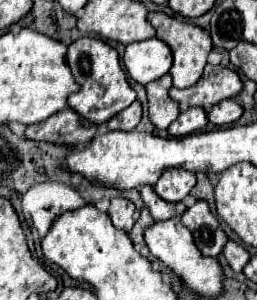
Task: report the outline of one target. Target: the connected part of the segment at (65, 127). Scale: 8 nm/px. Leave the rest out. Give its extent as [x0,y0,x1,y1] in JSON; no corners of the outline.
[24,107,98,145]

